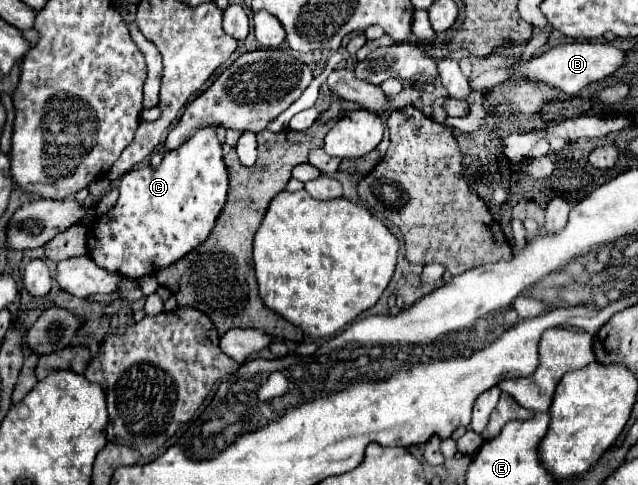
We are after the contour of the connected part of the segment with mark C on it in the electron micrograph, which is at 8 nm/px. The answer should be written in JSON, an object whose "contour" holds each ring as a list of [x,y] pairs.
{"contour":[[[200,127],[184,145],[170,151],[158,167],[134,167],[120,179],[120,197],[116,205],[102,217],[96,217],[88,229],[88,255],[104,269],[122,273],[132,279],[152,275],[166,265],[182,259],[194,247],[206,241],[216,217],[226,203],[228,171],[222,159],[222,143],[218,139],[218,127]]]}

